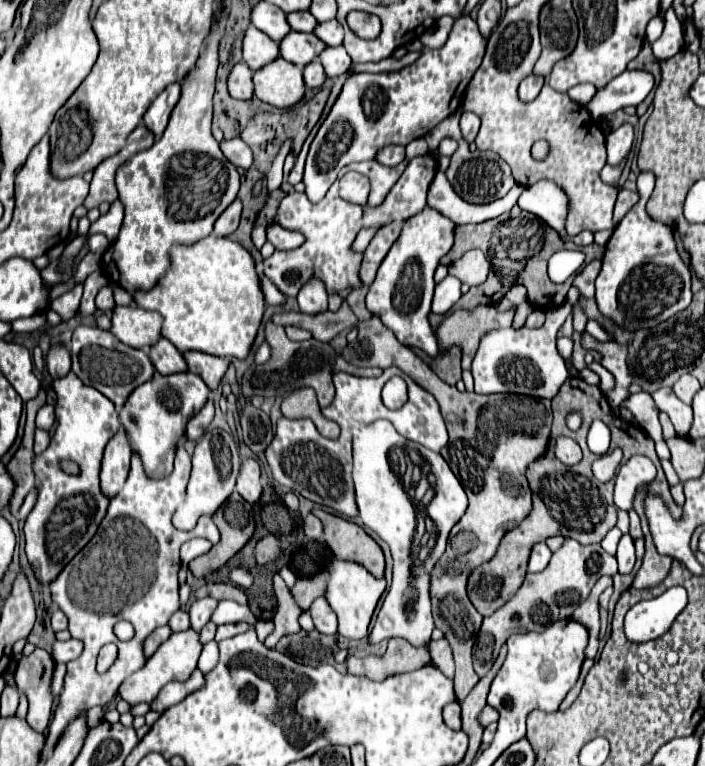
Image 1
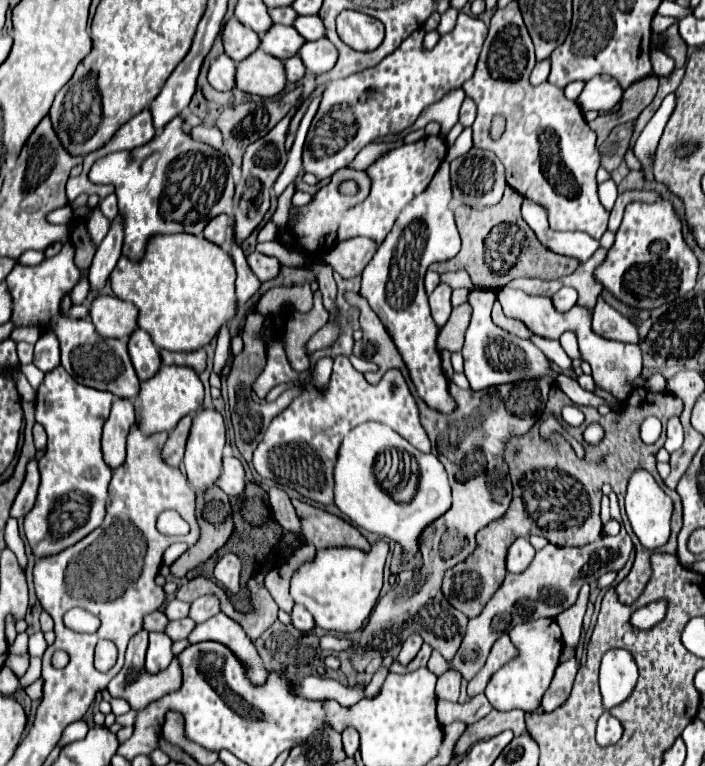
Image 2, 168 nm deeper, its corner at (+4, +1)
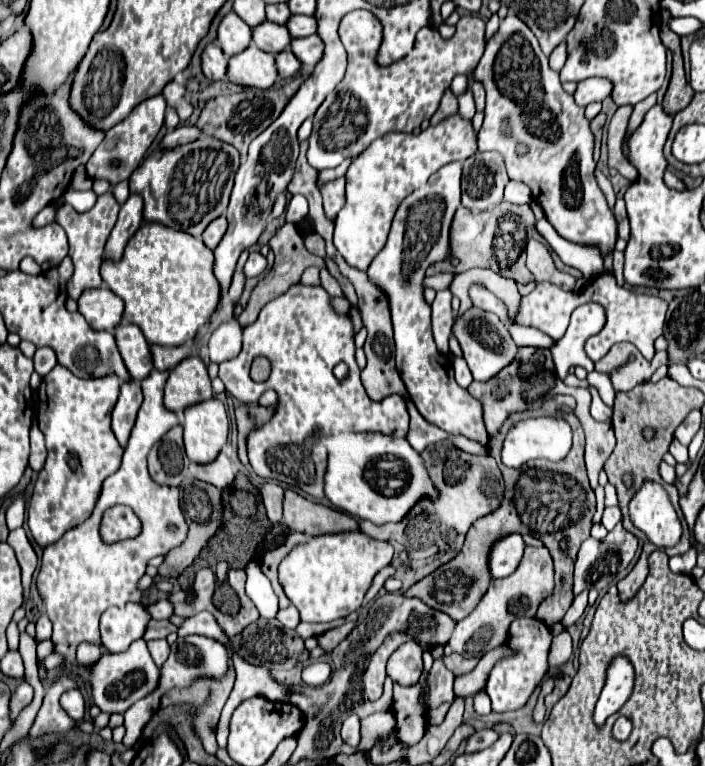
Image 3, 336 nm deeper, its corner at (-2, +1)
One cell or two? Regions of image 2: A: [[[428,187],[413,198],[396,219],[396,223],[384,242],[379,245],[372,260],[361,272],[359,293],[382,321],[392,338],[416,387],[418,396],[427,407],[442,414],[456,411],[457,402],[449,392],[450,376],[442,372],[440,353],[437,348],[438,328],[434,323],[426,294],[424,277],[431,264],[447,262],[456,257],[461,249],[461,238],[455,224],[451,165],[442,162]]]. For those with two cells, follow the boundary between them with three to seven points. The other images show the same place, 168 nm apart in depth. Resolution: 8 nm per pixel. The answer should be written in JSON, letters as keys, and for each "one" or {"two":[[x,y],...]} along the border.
{"A":"one"}

